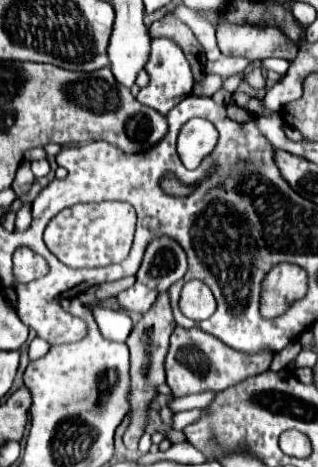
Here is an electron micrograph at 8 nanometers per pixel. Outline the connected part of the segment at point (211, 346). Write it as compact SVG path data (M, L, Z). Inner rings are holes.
M180 326L174 328L170 336L170 350L166 356L166 382L172 390L172 396L186 396L186 394L198 394L198 392L220 392L226 390L242 378L260 374L262 370L270 368L270 362L274 358L274 350L262 350L260 354L244 354L230 346L226 346L222 340L218 340L212 334L206 334L198 326L184 330Z

